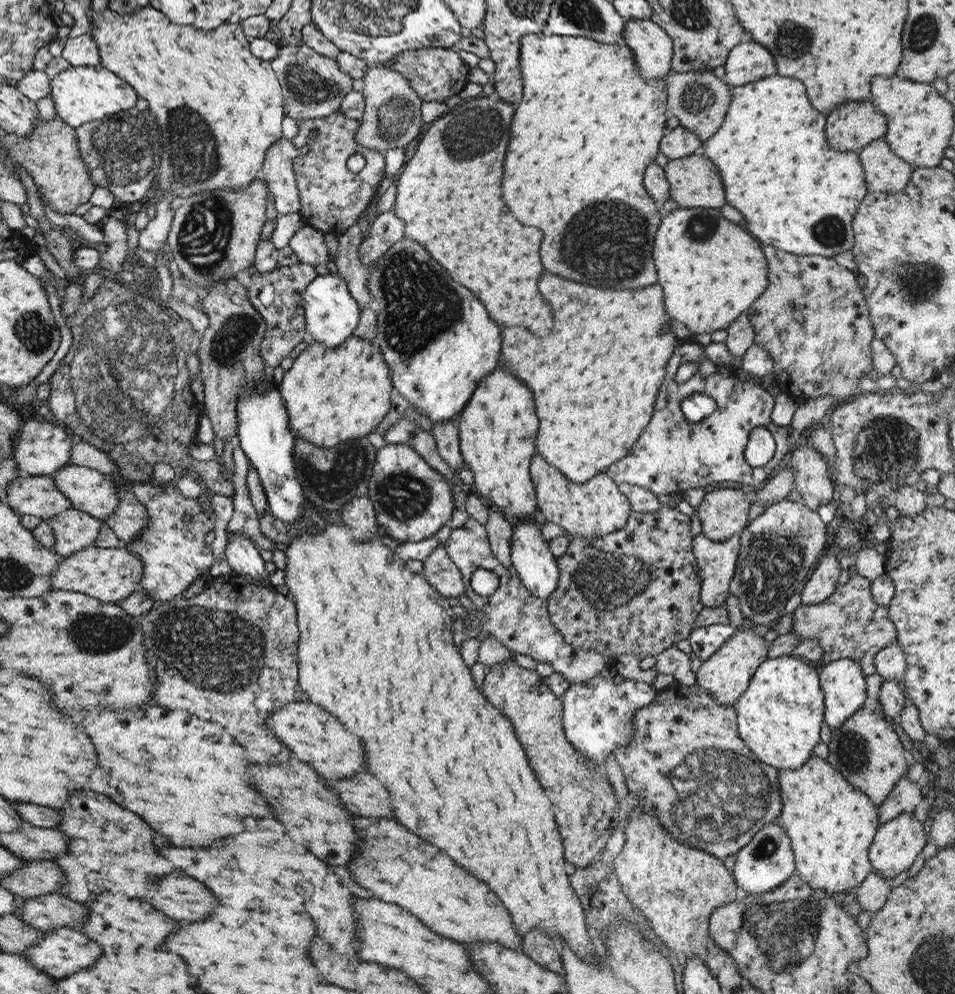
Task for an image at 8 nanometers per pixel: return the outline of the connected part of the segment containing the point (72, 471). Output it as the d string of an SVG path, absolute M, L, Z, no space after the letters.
M65 465L57 469L51 478L55 489L70 503L70 509L86 513L103 522L118 506L116 487L113 480L105 473L79 465Z

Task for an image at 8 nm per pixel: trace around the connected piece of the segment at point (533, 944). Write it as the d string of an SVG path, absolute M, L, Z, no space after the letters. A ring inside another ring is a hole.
M527 932L523 936L523 954L528 956L535 964L547 971L563 978L564 971L560 961L560 949L558 943L541 932Z

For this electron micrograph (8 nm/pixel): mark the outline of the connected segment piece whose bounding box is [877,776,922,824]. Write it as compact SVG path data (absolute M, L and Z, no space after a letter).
M906 776L896 782L891 788L891 792L883 799L883 802L877 806L878 824L885 824L893 820L901 812L911 812L919 802L922 796L917 783L910 782Z

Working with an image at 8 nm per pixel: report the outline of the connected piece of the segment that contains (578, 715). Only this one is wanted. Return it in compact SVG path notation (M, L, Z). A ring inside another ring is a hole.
M603 675L592 676L583 683L579 682L569 685L560 698L562 702L561 724L563 724L563 731L565 732L567 742L581 754L585 761L599 768L599 772L601 772L603 778L607 778L604 766L605 758L611 755L615 751L615 748L629 746L629 742L631 742L633 734L635 734L633 723L631 723L633 714L639 708L645 708L655 698L655 694L655 688L645 682L623 679L623 682L615 683L612 676L604 677Z

